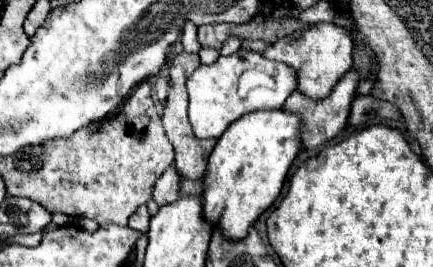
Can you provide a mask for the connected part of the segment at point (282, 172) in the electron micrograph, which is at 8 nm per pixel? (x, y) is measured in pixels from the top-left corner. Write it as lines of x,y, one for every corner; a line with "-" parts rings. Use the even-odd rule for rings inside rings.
258,110
232,122
228,130
218,138
208,160
208,172
204,174
202,216
206,222
210,222
212,228
218,228
220,232
224,232
226,240
240,240
248,236
250,228
256,224
262,212
274,204
274,200
282,190
290,164
294,162
296,154
302,148
300,132
302,132
302,124
296,114
286,110

